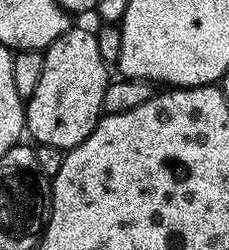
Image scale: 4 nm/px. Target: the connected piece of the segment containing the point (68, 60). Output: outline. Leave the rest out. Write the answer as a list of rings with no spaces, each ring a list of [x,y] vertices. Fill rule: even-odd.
[[[76,26],[69,27],[65,36],[51,44],[43,57],[41,81],[26,104],[26,132],[36,139],[37,145],[71,150],[94,134],[105,115],[104,99],[108,96],[110,68],[102,62],[97,33]]]

